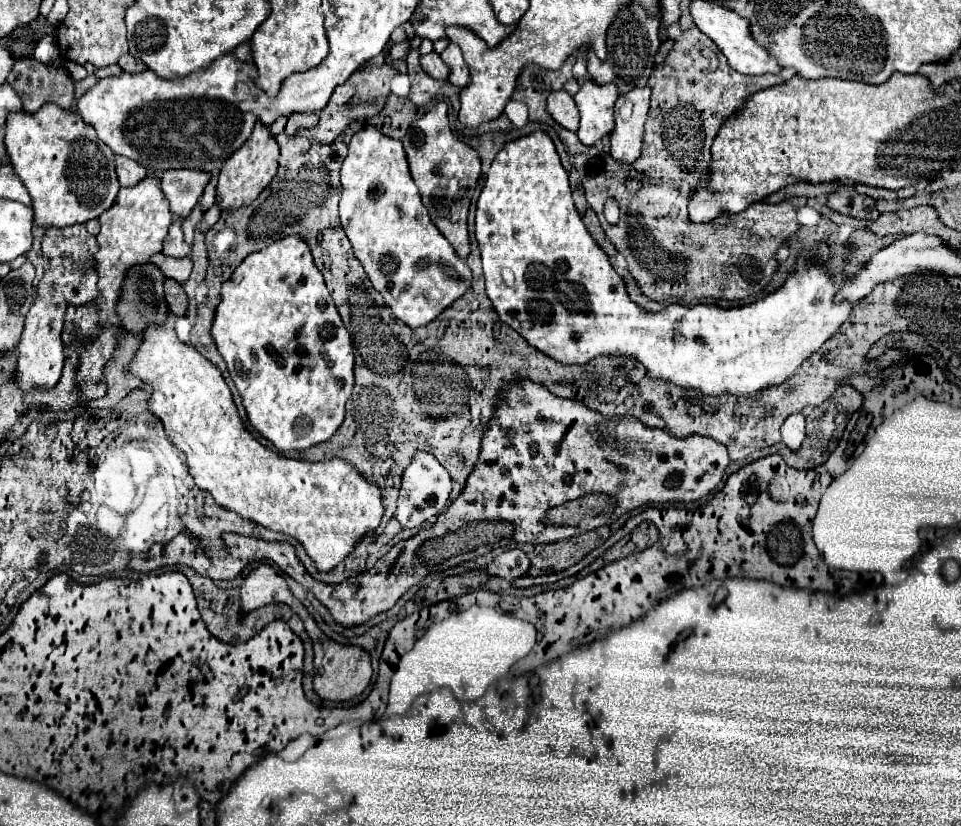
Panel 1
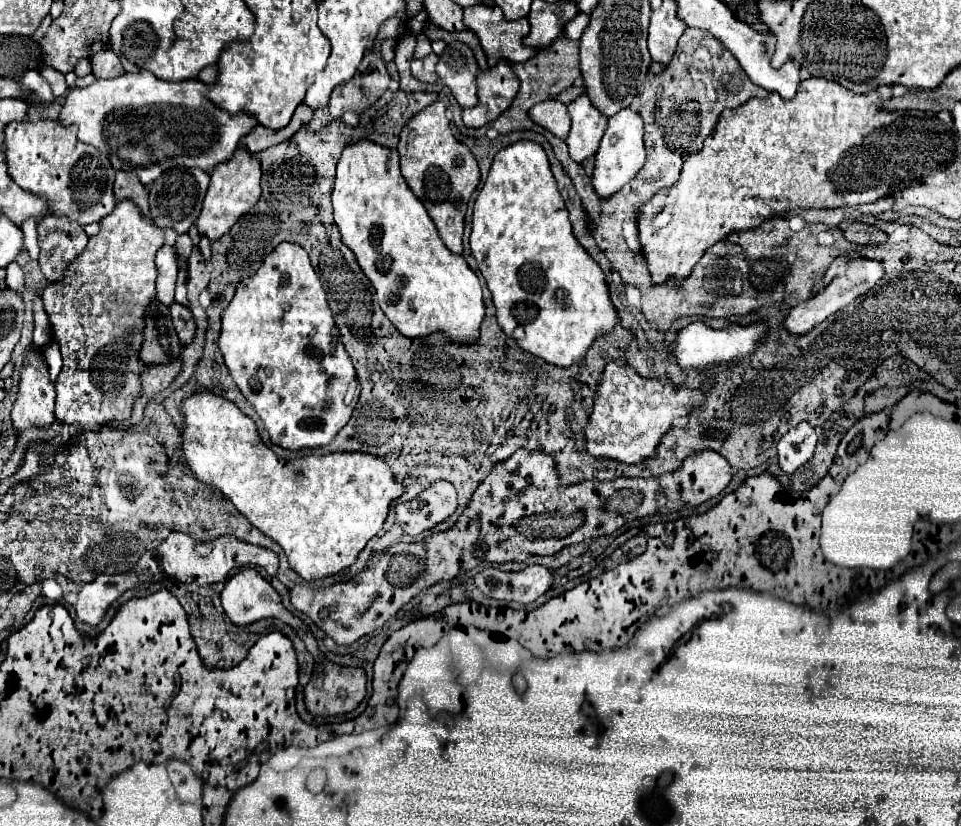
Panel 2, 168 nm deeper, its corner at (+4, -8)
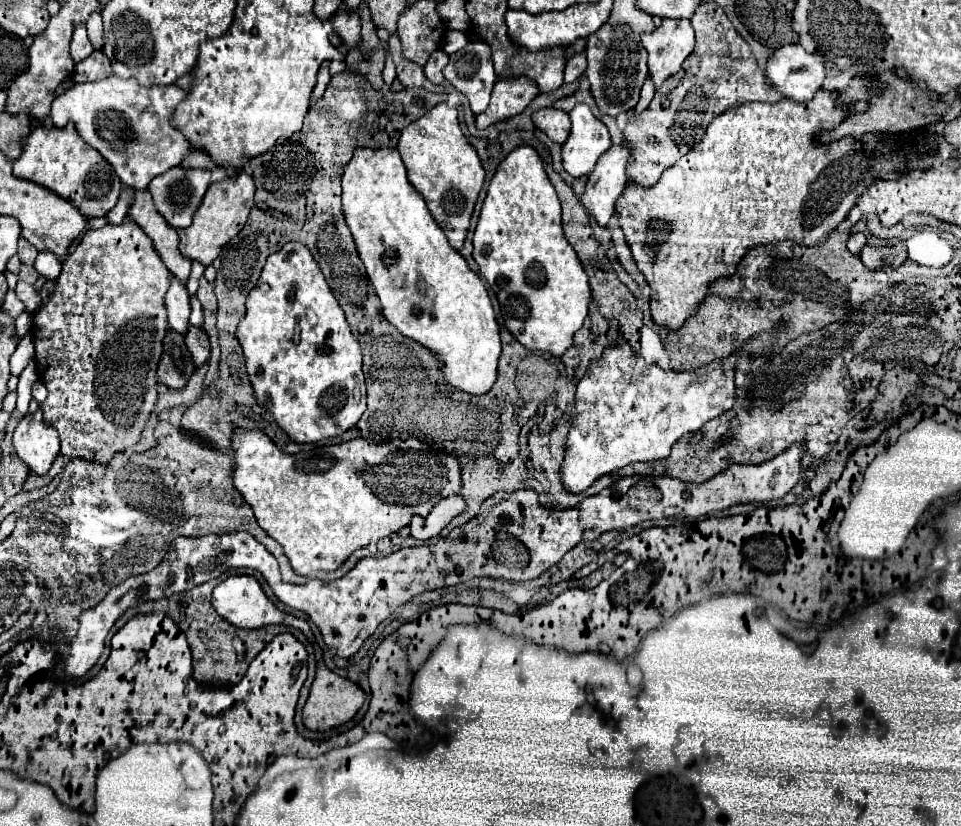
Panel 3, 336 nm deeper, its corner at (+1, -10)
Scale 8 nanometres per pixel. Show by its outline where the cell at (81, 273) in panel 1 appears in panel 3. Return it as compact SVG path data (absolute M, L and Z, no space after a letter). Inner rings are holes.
M42 411L24 417L12 437L14 449L30 473L46 475L60 453L58 433L42 421Z

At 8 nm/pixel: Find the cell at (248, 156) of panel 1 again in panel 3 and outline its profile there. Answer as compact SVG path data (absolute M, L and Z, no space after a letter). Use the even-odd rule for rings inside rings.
M240 173L236 179L224 177L222 181L210 185L210 189L202 199L202 205L194 213L192 225L180 231L180 245L178 245L180 253L190 261L210 265L220 255L222 247L242 231L250 215L250 209L254 207L254 191L256 191L254 181L246 173Z

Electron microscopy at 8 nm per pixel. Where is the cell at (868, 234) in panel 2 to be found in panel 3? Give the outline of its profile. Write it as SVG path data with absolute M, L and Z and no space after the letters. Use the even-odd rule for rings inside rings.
M898 243L894 247L870 247L866 245L860 259L868 269L880 269L880 267L892 267L898 269L906 261L906 245Z

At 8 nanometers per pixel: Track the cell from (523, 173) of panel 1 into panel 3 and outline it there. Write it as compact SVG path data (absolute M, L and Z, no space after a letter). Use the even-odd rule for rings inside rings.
M530 145L516 147L496 169L488 195L484 199L480 219L474 231L474 261L488 285L494 289L504 325L526 349L544 351L560 357L570 345L572 335L582 327L590 305L590 285L578 255L570 249L560 225L560 201L544 171L544 163L538 151Z

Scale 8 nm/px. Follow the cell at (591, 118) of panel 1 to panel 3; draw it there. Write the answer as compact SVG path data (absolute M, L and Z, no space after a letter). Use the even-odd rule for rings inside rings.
M576 105L570 111L570 119L570 137L562 145L564 171L572 177L590 175L598 157L610 147L608 129L588 105Z

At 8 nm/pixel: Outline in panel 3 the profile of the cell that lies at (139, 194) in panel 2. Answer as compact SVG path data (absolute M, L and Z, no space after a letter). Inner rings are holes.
M136 191L134 205L130 207L128 215L144 229L144 233L154 241L154 247L162 259L162 263L168 267L168 271L186 285L190 277L190 261L182 257L178 251L178 231L162 219L154 207L154 201L148 191Z

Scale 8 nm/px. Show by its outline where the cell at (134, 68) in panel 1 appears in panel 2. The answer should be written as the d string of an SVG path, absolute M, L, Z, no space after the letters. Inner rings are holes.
M101 51L99 55L93 55L91 67L93 67L93 75L103 77L103 79L119 77L125 73L119 57L113 51Z

